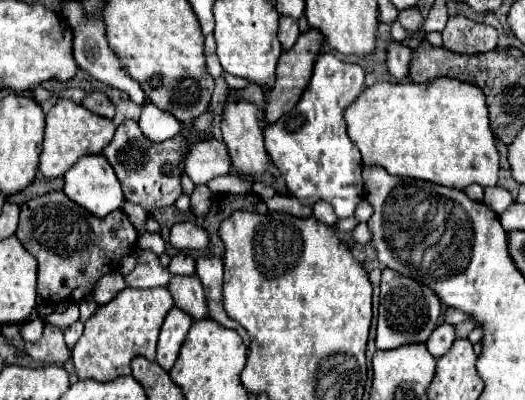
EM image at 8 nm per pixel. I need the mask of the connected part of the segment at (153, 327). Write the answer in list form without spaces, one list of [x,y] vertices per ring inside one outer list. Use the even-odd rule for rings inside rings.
[[[125,288],[109,304],[99,306],[85,322],[85,332],[73,348],[77,376],[111,382],[129,374],[129,364],[135,356],[143,356],[153,362],[161,324],[173,304],[173,296],[167,288]]]

